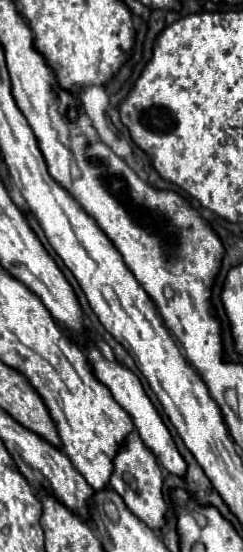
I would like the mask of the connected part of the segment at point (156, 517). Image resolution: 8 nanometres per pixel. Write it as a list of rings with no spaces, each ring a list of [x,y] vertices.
[[[133,430],[131,436],[121,444],[119,452],[113,460],[113,472],[109,478],[109,486],[125,500],[127,508],[141,518],[155,532],[165,524],[165,500],[163,500],[163,476],[153,452],[143,444],[139,432]]]

